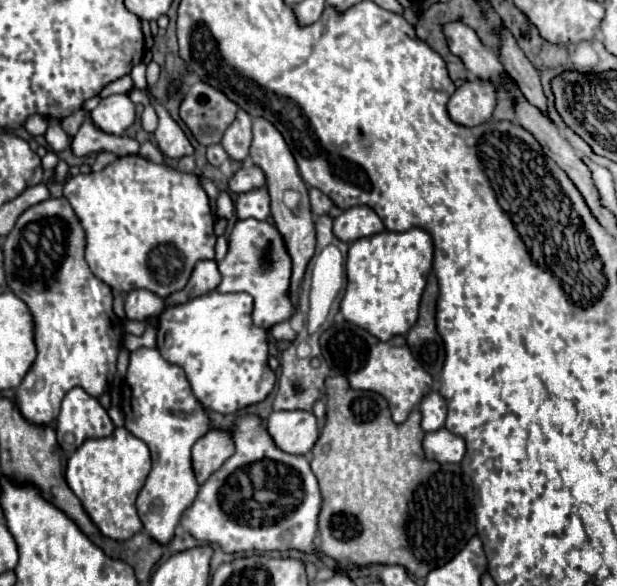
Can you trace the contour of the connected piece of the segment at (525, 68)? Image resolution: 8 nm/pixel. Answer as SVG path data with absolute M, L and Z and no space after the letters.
M505 28L501 30L501 56L499 56L499 60L503 62L503 66L511 74L511 78L517 82L517 86L523 92L523 96L527 98L527 102L533 104L535 108L539 108L539 112L543 112L543 116L547 116L547 96L543 92L539 74L531 66L527 56L519 50L519 46L515 44L509 30L505 30Z

